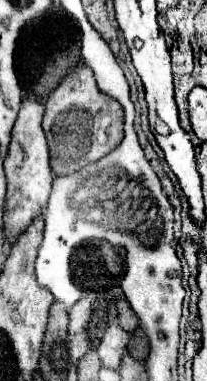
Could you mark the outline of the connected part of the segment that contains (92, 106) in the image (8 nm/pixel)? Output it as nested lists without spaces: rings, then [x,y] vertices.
[[[87,64],[75,66],[45,102],[43,130],[51,148],[51,166],[57,176],[65,176],[97,162],[121,144],[123,108],[121,104],[97,88],[93,70]]]

